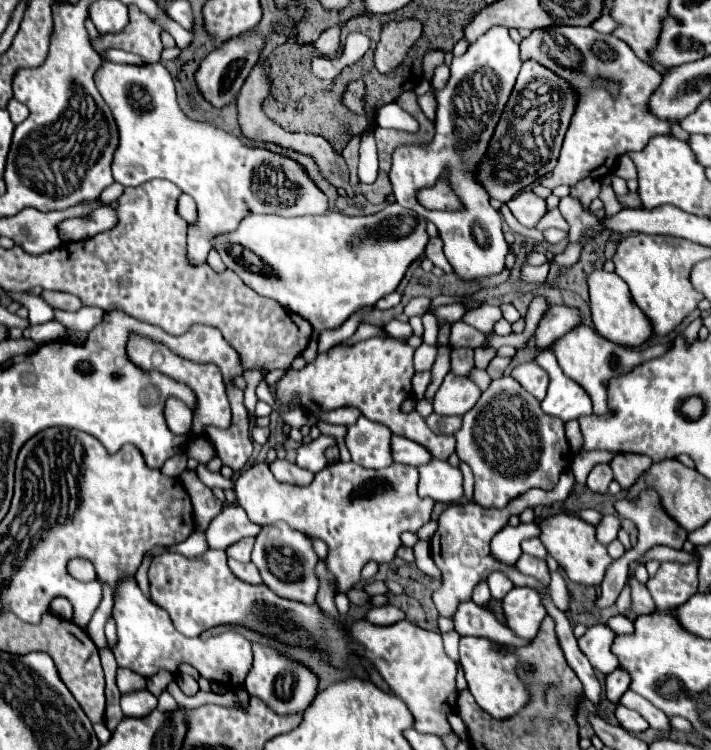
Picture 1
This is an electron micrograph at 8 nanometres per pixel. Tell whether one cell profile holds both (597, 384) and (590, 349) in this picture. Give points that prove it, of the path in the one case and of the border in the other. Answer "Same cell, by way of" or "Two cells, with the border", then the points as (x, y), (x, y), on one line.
Same cell, by way of (588, 377)

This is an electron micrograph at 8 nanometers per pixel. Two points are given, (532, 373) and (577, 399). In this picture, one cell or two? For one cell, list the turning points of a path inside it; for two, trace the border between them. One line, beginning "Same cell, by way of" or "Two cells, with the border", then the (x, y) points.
Two cells, with the border (534, 361), (544, 368), (545, 372), (549, 375), (545, 399), (540, 401)

